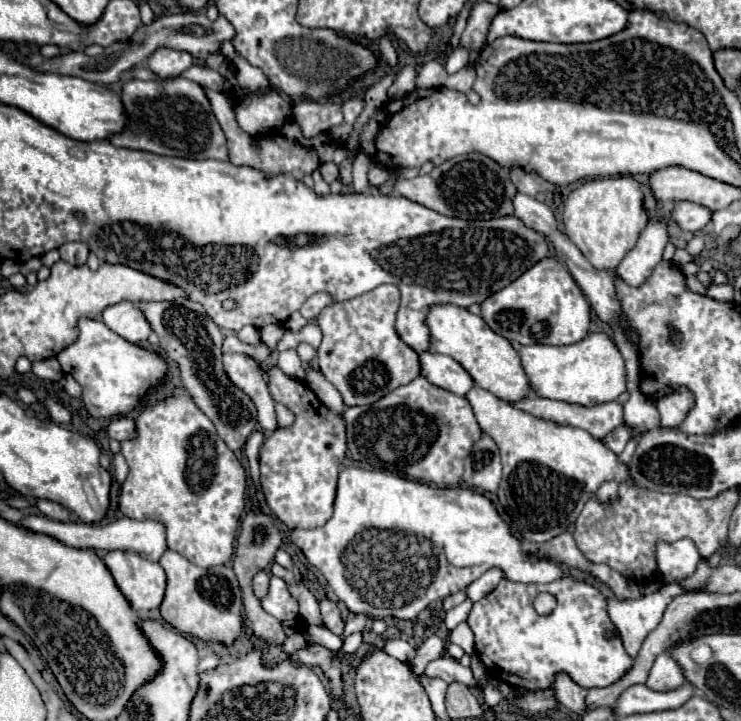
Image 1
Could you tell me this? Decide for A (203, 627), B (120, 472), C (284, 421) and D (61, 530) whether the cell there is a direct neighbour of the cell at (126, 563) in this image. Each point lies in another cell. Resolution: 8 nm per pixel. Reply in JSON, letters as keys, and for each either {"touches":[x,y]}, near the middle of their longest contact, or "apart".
{"A":{"touches":[166,583]},"B":"apart","C":"apart","D":{"touches":[132,553]}}

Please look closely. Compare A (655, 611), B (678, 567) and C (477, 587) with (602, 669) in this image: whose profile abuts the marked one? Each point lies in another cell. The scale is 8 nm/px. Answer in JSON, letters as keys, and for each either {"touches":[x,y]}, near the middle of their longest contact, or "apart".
{"A":{"touches":[617,630]},"B":"apart","C":{"touches":[489,592]}}

